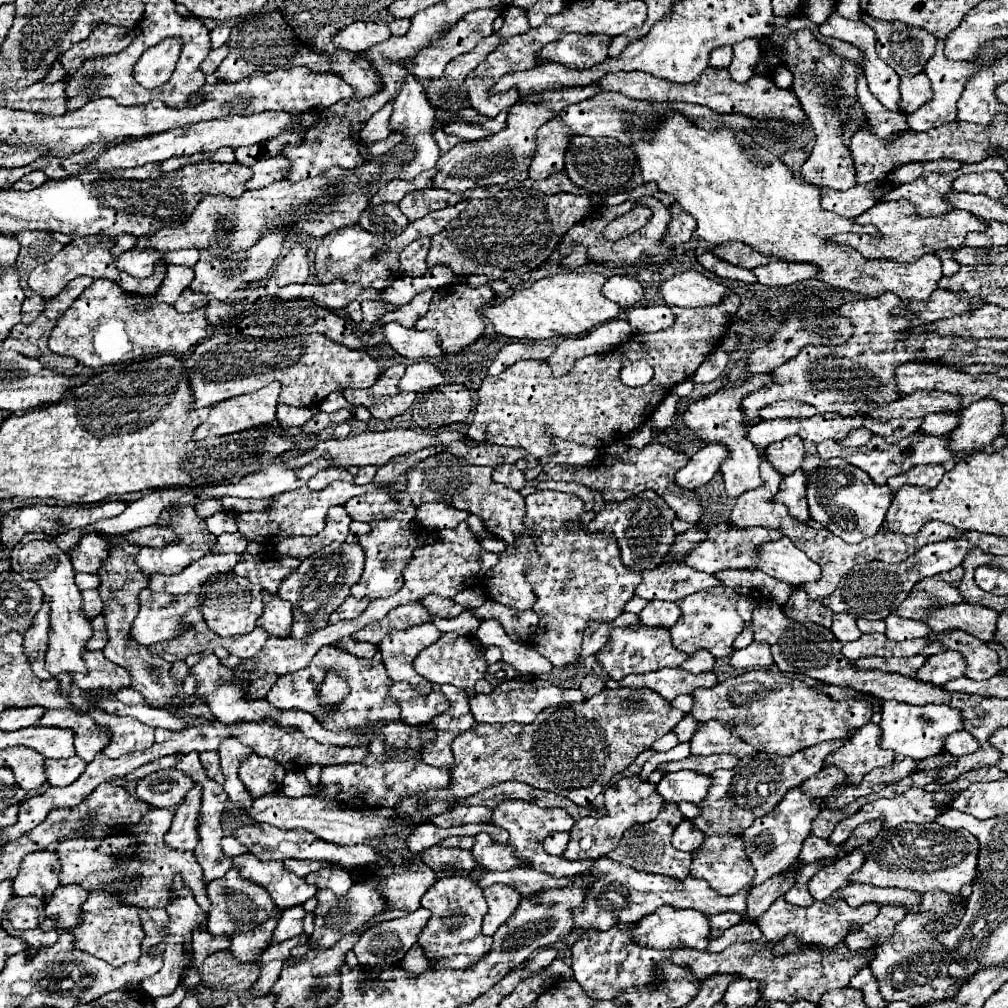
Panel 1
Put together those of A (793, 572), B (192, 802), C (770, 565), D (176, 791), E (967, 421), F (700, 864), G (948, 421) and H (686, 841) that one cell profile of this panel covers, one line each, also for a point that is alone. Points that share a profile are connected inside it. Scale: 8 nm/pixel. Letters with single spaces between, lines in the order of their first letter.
A C
B
D
E
F
G
H

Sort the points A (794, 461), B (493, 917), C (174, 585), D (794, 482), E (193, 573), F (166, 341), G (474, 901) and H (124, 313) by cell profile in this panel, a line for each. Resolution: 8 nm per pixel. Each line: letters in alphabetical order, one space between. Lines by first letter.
A
B
C E
D
F H
G

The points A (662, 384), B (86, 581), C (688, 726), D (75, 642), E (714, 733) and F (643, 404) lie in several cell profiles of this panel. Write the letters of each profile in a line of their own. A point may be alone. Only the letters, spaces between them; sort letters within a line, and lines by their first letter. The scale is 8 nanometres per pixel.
A F
B
C
D
E

